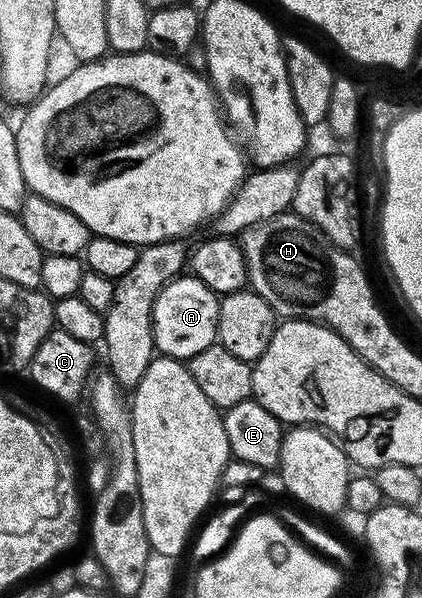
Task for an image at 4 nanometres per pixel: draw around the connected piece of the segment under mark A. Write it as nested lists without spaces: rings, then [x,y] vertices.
[[[190,273],[167,283],[153,305],[153,337],[160,356],[186,361],[201,349],[209,349],[217,339],[217,313],[220,296]]]

